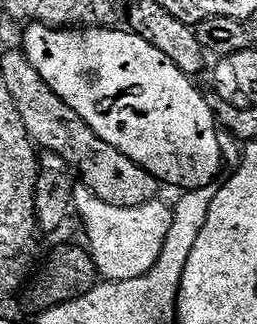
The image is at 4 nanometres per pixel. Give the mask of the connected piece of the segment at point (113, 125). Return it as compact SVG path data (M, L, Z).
M28 23L27 28L23 32L23 44L21 51L29 58L29 62L33 62L33 68L37 70L37 74L41 74L41 78L45 78L45 82L51 87L65 103L73 110L77 110L77 114L81 114L81 118L87 125L93 129L96 134L105 142L109 142L109 146L113 146L117 150L121 150L121 154L125 154L129 158L133 158L133 162L140 164L145 170L149 170L149 174L153 174L156 180L164 185L172 184L178 190L190 190L192 188L204 188L210 184L215 184L220 179L219 167L223 164L223 148L219 145L219 136L215 133L217 129L217 121L211 108L207 104L206 95L195 89L196 81L190 76L186 76L181 69L172 62L161 50L157 50L157 46L153 46L140 36L136 36L130 30L122 30L123 32L114 32L111 26L68 26L65 28L53 28L49 24Z

